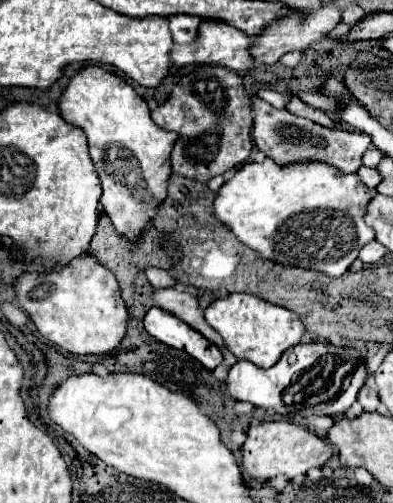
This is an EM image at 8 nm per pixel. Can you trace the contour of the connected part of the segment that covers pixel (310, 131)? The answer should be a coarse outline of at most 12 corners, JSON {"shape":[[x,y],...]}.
{"shape":[[251,97],[253,143],[285,167],[355,173],[365,133],[321,127]]}

